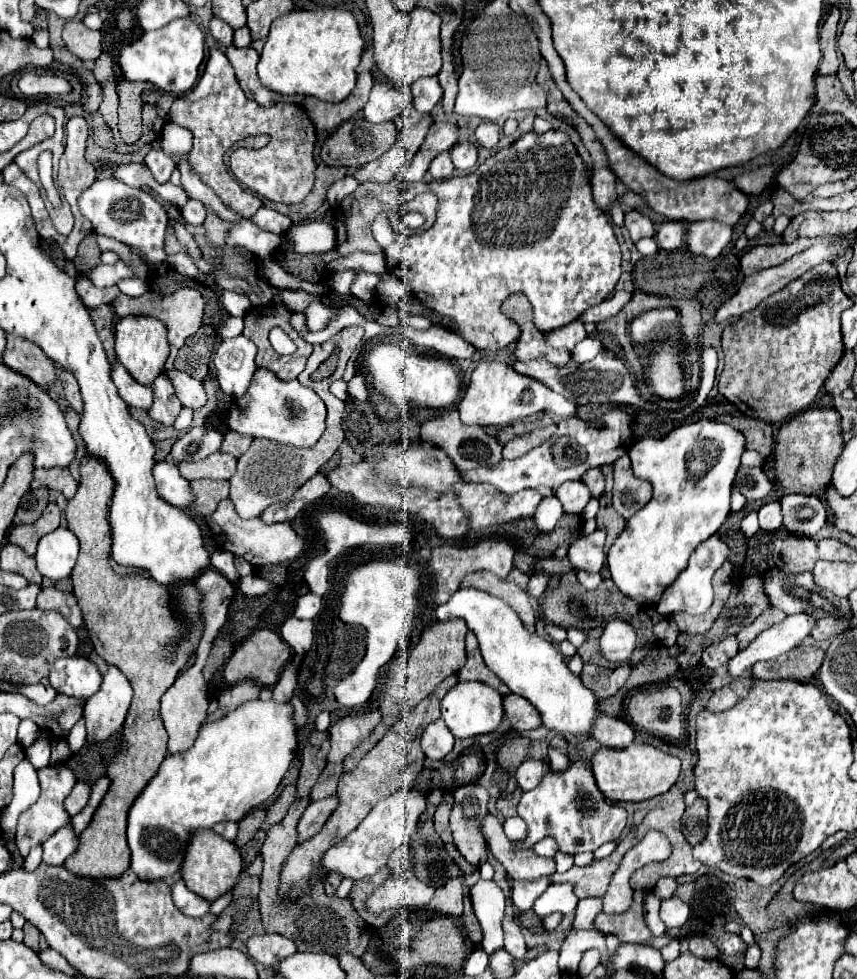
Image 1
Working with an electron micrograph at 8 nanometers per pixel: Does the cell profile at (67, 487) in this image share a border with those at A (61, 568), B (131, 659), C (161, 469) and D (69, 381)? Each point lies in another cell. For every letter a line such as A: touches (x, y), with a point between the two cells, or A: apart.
A: apart
B: touches (76, 491)
C: apart
D: apart

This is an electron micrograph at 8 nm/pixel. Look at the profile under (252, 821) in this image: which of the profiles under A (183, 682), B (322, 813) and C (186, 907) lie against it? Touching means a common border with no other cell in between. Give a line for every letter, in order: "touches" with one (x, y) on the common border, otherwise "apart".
A: apart
B: apart
C: apart

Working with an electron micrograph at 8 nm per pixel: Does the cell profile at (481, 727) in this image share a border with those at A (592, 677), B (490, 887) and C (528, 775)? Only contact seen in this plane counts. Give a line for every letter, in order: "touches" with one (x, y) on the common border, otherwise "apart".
A: apart
B: apart
C: apart

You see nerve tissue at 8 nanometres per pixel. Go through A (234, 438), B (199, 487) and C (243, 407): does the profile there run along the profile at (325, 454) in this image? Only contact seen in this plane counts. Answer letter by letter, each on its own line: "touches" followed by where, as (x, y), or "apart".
A: touches (247, 448)
B: touches (229, 488)
C: touches (325, 421)

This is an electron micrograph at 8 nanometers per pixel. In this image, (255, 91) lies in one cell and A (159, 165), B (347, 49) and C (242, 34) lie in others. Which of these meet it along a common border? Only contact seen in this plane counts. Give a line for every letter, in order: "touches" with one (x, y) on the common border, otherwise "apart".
A: apart
B: touches (270, 88)
C: touches (239, 46)

